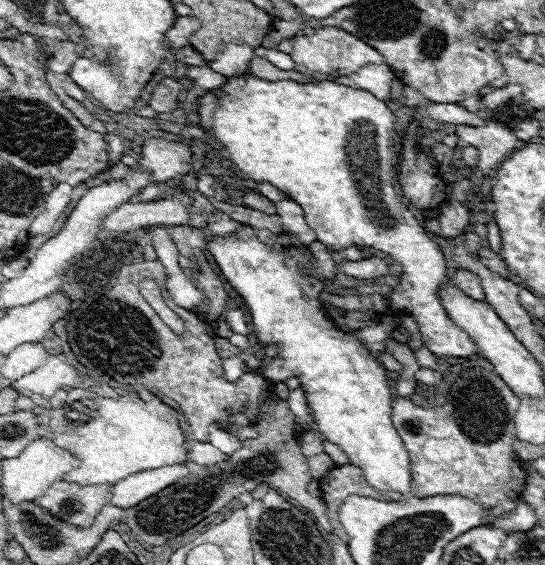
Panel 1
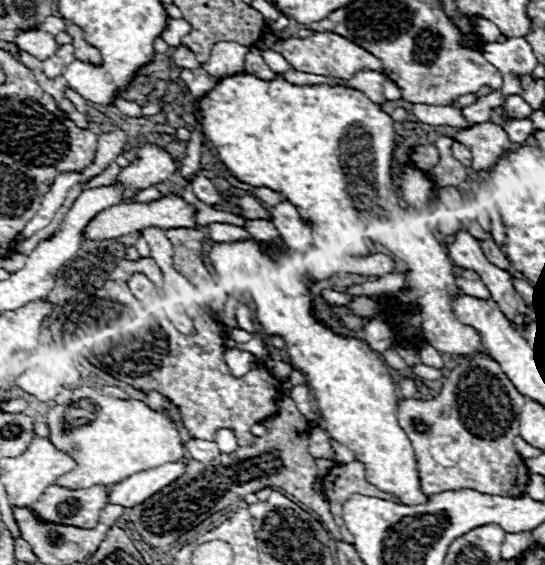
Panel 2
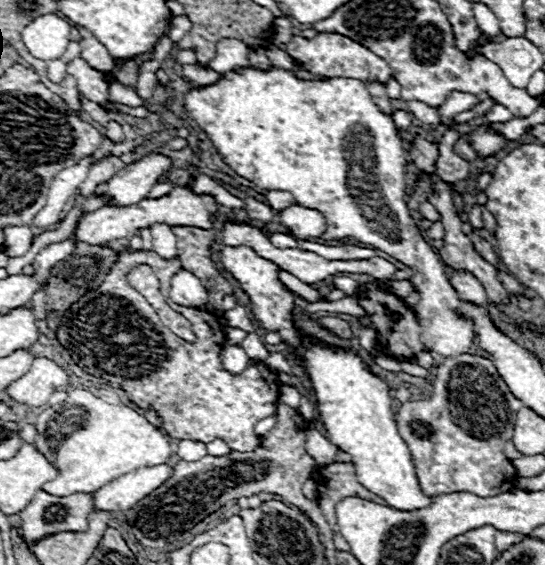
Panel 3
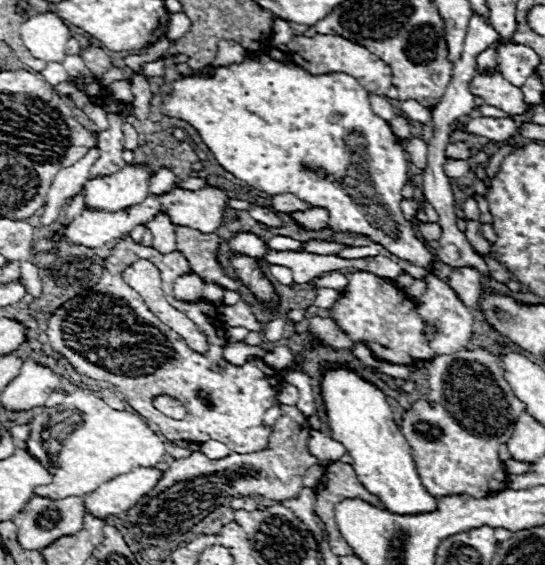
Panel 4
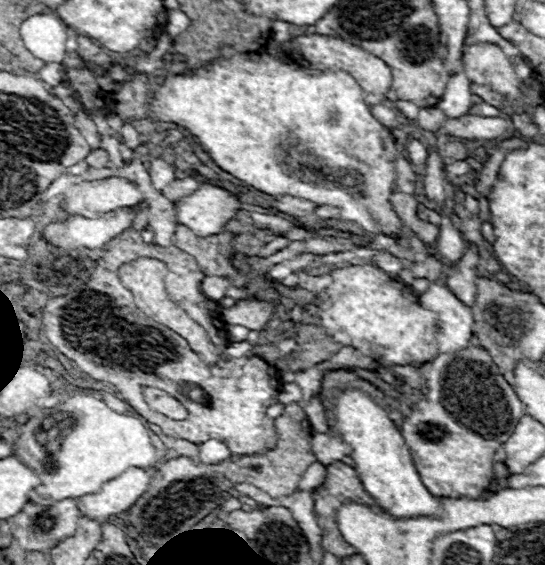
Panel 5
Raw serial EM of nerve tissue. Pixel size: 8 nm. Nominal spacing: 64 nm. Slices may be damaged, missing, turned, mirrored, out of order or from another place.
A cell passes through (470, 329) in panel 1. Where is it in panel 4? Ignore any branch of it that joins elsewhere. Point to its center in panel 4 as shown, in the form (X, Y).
(531, 386)

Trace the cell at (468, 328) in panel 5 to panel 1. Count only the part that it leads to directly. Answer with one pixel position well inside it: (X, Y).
(327, 146)

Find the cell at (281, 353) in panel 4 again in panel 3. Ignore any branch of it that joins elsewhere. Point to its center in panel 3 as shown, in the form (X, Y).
(275, 361)

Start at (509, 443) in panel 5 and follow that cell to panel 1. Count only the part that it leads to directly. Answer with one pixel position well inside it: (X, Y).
(537, 420)

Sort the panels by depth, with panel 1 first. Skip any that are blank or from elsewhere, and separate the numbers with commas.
1, 2, 3, 4, 5

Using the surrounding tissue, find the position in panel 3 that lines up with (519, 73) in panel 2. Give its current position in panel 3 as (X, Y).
(524, 71)

